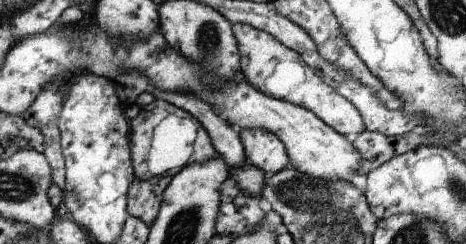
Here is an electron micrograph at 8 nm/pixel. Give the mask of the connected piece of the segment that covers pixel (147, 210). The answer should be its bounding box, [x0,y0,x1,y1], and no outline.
[126,174,172,227]

